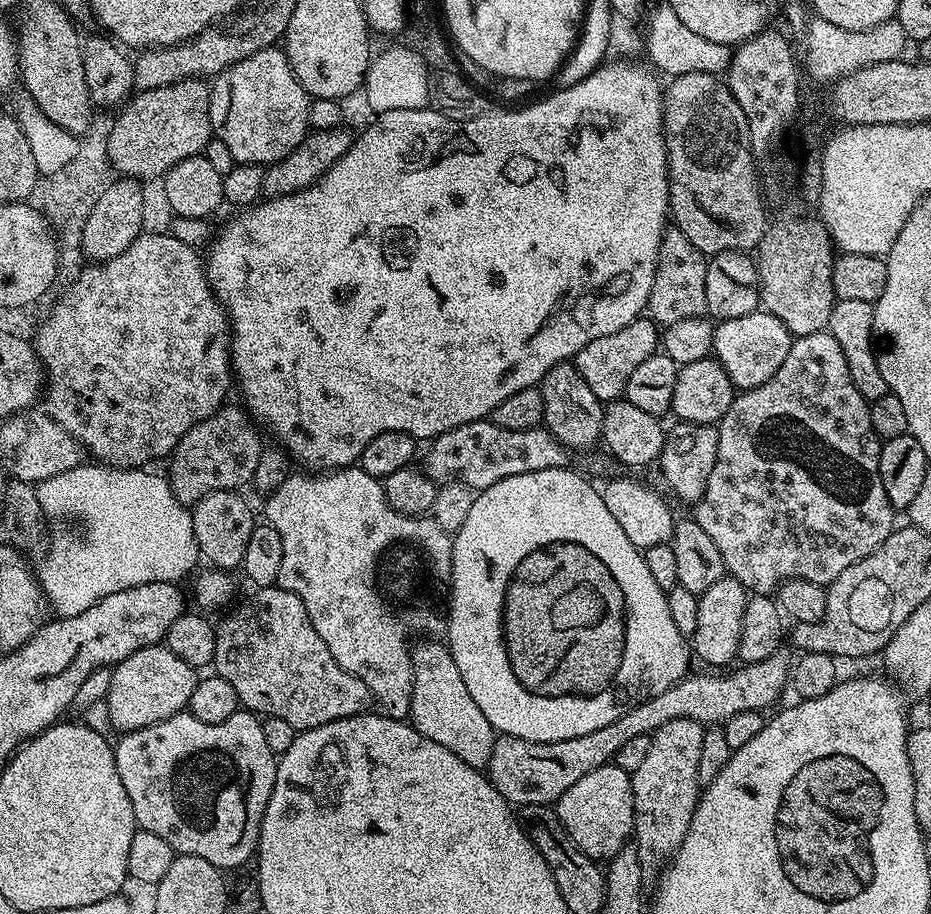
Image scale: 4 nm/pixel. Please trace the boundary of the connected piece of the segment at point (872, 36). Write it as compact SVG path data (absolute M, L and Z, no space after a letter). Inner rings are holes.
M812 18L808 21L802 39L803 71L808 71L816 80L828 80L827 82L835 82L851 72L857 72L866 66L874 66L878 62L901 59L905 55L904 43L909 43L910 40L902 30L900 21L895 18L882 22L870 30L842 30L842 26L834 26L834 22Z

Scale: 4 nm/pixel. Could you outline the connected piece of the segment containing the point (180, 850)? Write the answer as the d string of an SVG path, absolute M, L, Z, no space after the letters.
M185 710L152 726L123 733L119 739L120 741L115 741L114 744L118 778L122 778L122 786L126 786L126 795L130 797L130 806L134 806L134 818L143 831L158 834L158 838L170 842L172 849L179 855L206 858L206 862L210 862L214 867L221 870L236 868L239 864L244 864L247 860L249 863L253 859L260 843L260 827L262 826L264 811L274 790L276 762L278 759L277 753L272 752L270 745L266 743L264 720L257 713L241 710L230 714L230 718L226 718L226 722L202 722L198 718L194 718L191 712Z

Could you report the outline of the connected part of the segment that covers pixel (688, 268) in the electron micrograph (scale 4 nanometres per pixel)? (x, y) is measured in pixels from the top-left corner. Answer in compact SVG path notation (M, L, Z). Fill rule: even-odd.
M674 226L669 227L658 250L658 266L654 274L654 286L650 290L647 315L657 325L686 322L698 318L708 311L706 306L706 266L709 257L698 251L694 242Z

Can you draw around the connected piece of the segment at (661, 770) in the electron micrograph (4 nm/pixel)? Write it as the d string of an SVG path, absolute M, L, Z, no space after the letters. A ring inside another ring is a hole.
M674 718L672 722L666 722L652 733L642 766L630 773L634 794L634 847L638 862L642 862L645 881L652 882L659 877L686 838L686 830L702 791L698 761L704 729L705 725L690 718Z

